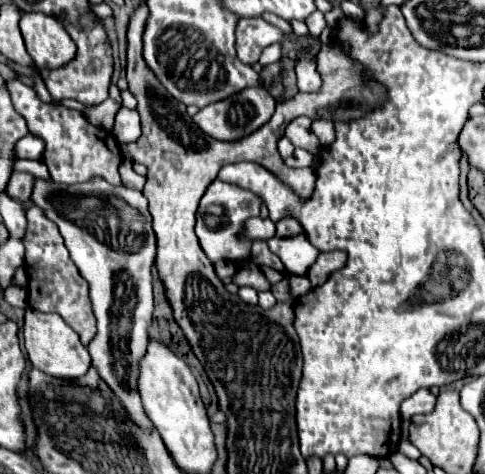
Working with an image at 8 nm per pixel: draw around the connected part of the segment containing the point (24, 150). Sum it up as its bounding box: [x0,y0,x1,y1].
[17,133,45,159]

